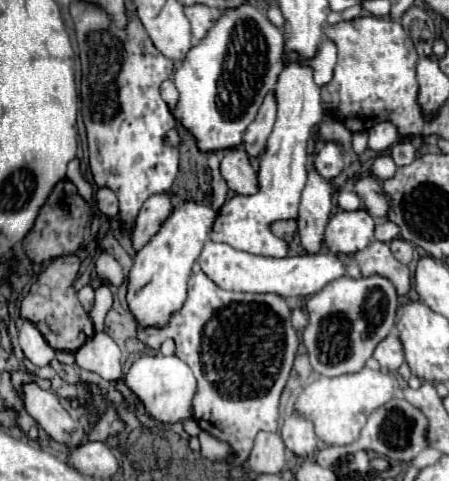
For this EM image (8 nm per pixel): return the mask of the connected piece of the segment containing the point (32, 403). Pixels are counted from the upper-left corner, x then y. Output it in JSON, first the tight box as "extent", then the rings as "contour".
{"extent":[21,383,85,449],"contour":[[[25,383],[21,391],[25,411],[49,437],[67,445],[69,449],[85,441],[83,425],[61,407],[55,393],[41,389],[37,383]]]}

